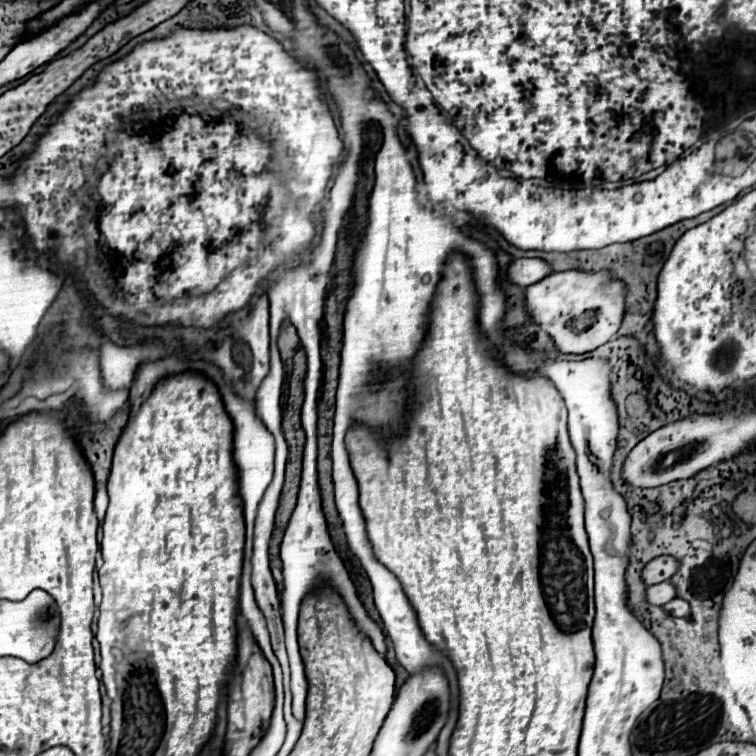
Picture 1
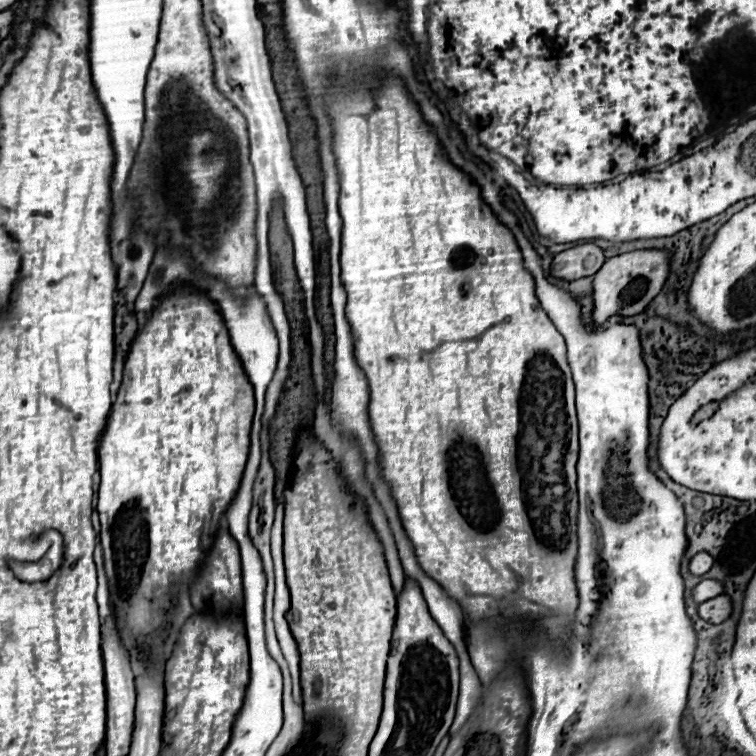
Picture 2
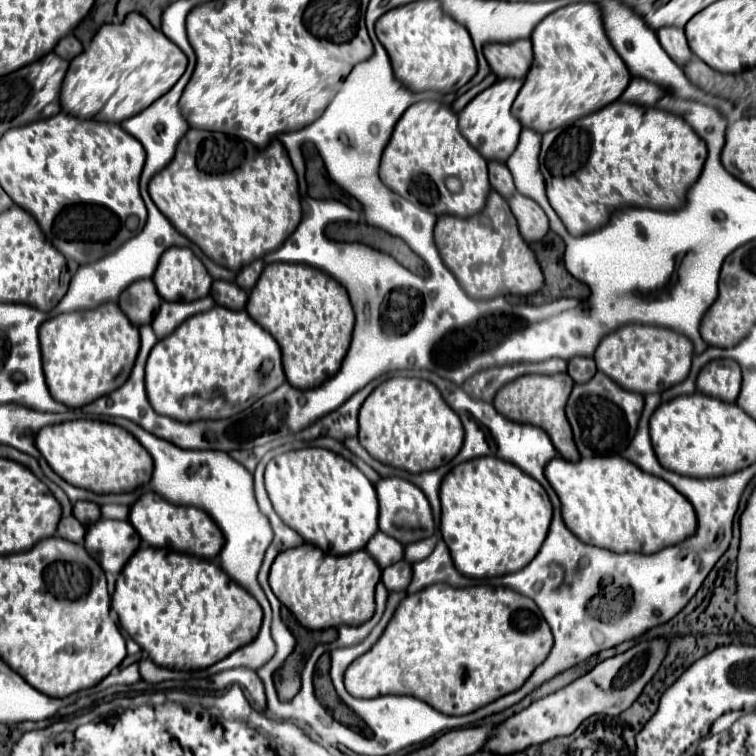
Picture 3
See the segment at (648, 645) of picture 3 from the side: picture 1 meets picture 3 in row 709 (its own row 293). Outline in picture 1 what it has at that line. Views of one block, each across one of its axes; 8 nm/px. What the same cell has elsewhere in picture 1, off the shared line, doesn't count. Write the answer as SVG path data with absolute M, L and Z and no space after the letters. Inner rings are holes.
M554 272L526 288L526 304L538 326L546 330L560 354L584 354L606 344L618 332L626 308L626 284L612 272Z

